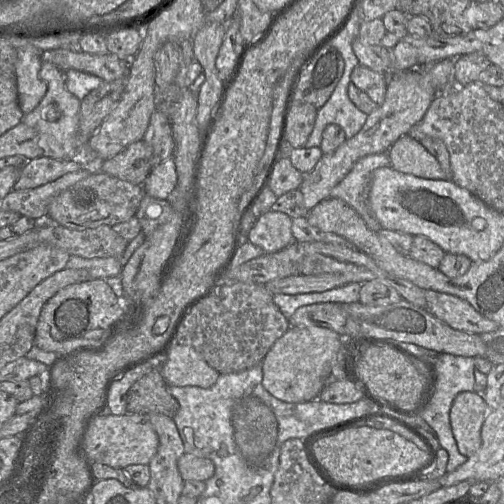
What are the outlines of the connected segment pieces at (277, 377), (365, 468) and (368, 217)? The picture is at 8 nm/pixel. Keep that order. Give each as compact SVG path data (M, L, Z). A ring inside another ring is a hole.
M290 327L271 347L261 362L262 384L274 397L288 403L303 403L319 399L330 382L330 373L343 338L325 327Z
M359 425L344 429L313 444L317 460L337 481L359 487L369 487L392 475L403 475L423 466L430 457L415 443L389 429Z
M387 153L362 157L330 193L330 197L339 198L351 206L367 227L377 233L382 227L370 207L369 190L373 171L388 166L391 166L391 162Z

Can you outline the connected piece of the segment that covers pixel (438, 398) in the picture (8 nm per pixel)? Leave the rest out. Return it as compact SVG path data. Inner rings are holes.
M439 353L438 360L433 365L437 377L435 390L428 406L420 416L422 416L422 418L436 431L441 448L444 448L448 452L449 459L446 466L446 472L450 473L464 464L468 459L468 457L462 455L458 450L450 424L450 410L459 393L474 391L475 359L473 357L462 357L447 353Z

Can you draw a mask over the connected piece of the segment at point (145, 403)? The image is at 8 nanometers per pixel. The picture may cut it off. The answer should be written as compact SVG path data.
M159 369L143 375L132 385L127 395L128 413L161 413L173 418L178 409L179 402L170 394Z

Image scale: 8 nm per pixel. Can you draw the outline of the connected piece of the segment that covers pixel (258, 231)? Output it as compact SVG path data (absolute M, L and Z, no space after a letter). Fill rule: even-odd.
M270 210L261 215L249 232L248 241L260 247L264 253L279 251L295 242L291 231L292 218L285 213Z

